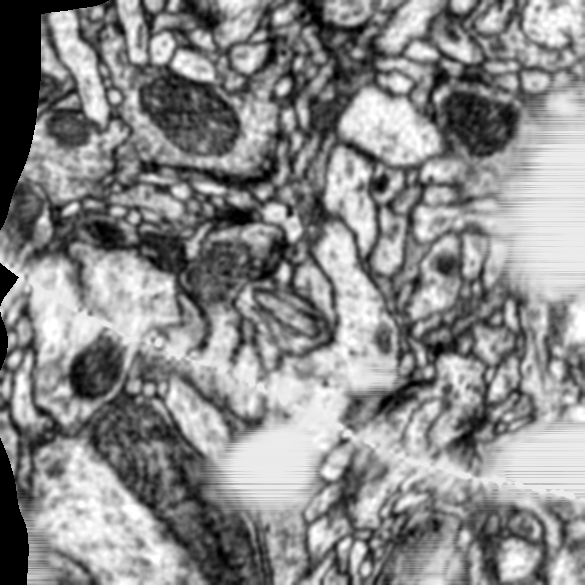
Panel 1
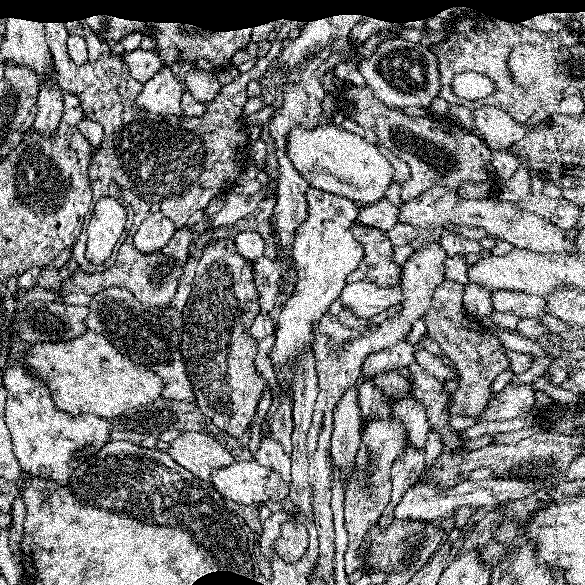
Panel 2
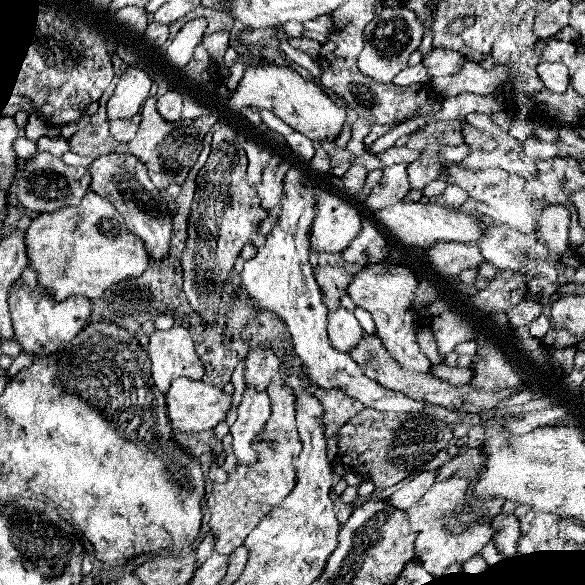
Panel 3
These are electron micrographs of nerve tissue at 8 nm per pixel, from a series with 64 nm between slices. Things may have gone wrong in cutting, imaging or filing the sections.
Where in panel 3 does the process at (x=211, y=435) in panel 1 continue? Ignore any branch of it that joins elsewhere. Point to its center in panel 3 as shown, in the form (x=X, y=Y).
(x=173, y=356)

